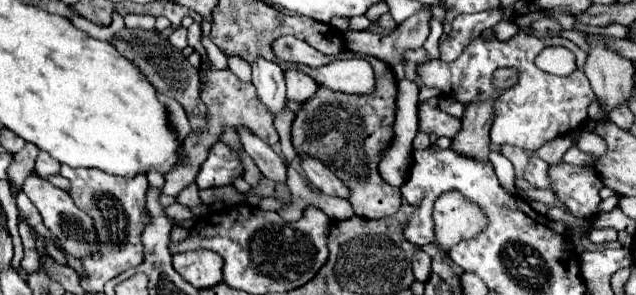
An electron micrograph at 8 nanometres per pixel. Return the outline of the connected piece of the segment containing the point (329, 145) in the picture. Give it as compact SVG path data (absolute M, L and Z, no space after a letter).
M361 56L373 62L375 90L371 94L353 96L333 90L317 90L317 94L303 104L307 122L293 122L291 136L299 152L311 154L327 164L329 170L349 188L349 202L361 218L385 218L393 216L401 206L401 190L387 184L379 174L379 162L383 152L393 142L397 80L387 64L373 56Z

